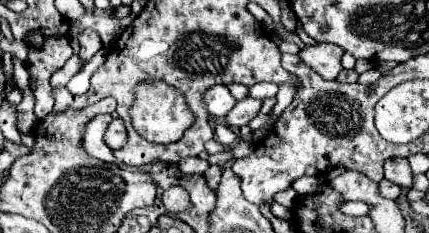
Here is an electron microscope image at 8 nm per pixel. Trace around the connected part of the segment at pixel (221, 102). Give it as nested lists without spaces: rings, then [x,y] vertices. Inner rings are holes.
[[[212,86],[204,94],[204,100],[208,104],[208,112],[216,118],[224,118],[236,104],[236,98],[230,94],[228,86]]]

